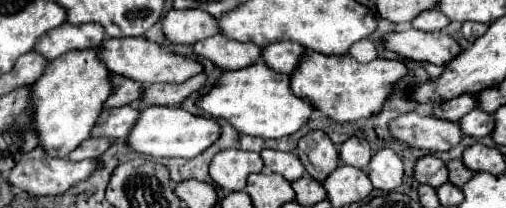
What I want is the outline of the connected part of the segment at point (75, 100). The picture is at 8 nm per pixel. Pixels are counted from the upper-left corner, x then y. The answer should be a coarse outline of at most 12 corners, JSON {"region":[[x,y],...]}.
{"region":[[69,51],[33,83],[45,151],[67,157],[111,95],[111,71]]}

